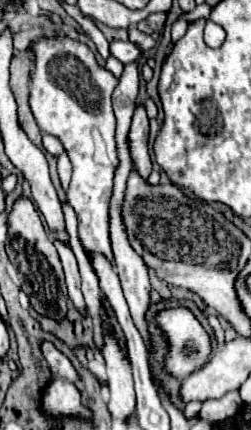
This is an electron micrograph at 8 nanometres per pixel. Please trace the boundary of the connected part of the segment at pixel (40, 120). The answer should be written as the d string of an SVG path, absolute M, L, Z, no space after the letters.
M68 36L40 38L30 44L34 54L30 74L30 110L44 134L60 138L72 162L72 182L68 202L78 216L78 234L86 250L94 250L112 260L108 238L108 200L112 194L112 176L118 166L114 142L112 90L118 84L106 68L96 64L92 50L80 40Z

